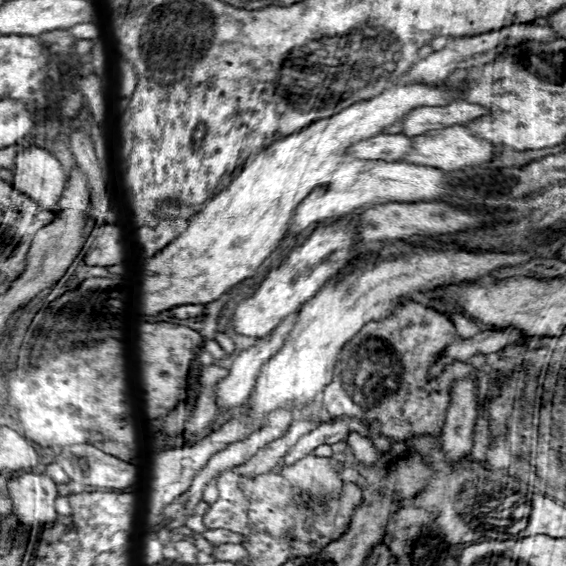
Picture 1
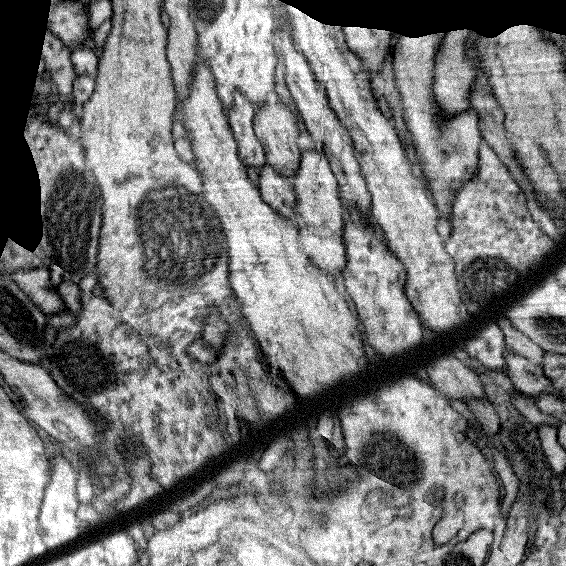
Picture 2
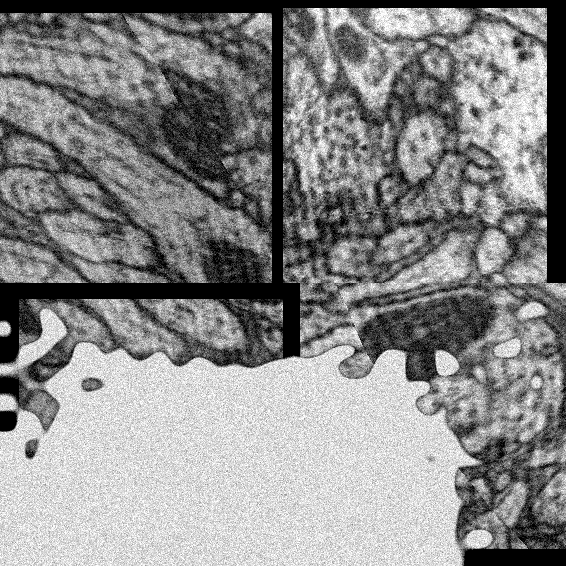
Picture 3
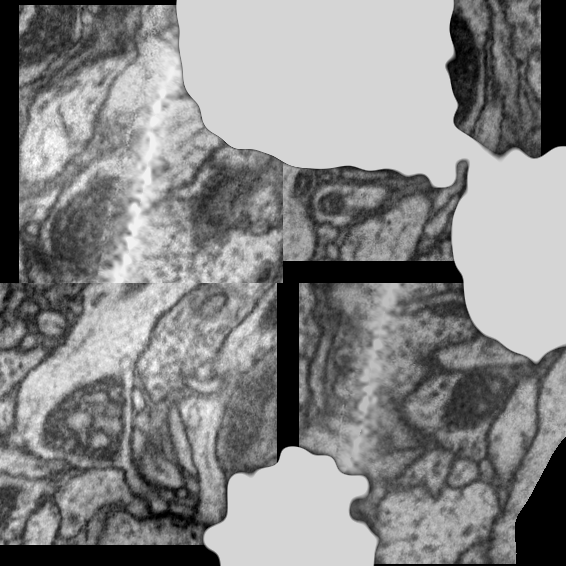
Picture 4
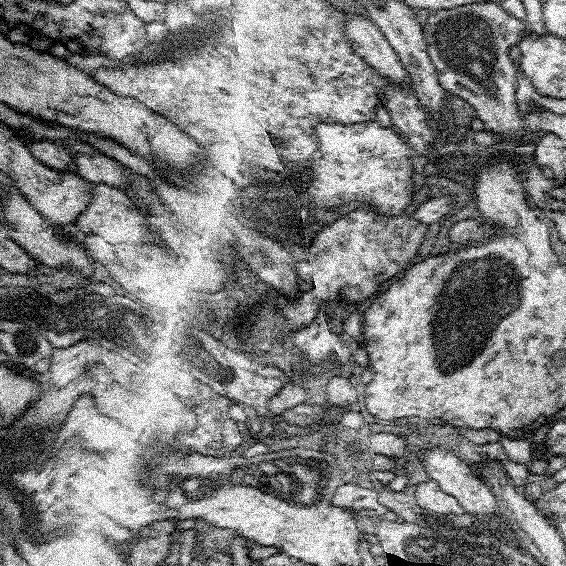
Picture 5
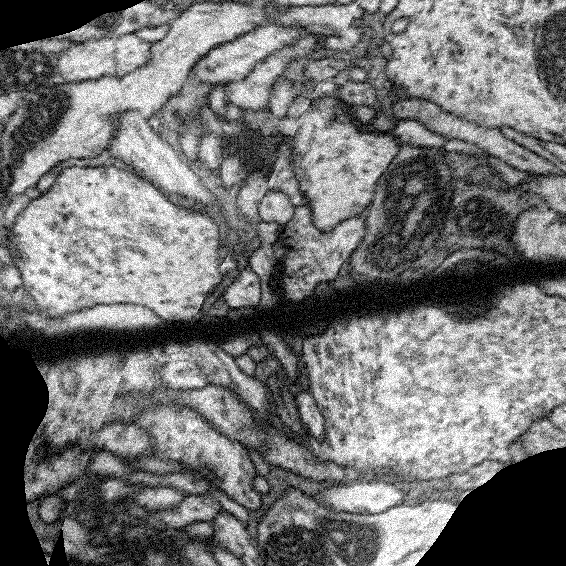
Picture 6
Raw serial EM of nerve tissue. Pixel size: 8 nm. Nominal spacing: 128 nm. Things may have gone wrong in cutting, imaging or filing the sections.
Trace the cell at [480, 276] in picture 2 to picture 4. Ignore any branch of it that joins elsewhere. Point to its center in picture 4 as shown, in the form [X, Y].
[182, 343]

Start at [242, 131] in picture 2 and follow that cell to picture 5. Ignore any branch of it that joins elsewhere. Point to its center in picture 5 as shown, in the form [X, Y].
[58, 158]

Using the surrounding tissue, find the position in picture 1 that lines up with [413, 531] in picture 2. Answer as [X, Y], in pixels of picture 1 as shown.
[100, 410]

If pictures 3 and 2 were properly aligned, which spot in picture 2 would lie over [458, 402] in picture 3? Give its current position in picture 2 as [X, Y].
[421, 509]

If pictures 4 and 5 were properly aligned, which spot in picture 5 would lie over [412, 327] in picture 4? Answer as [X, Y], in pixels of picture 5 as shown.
[400, 105]

